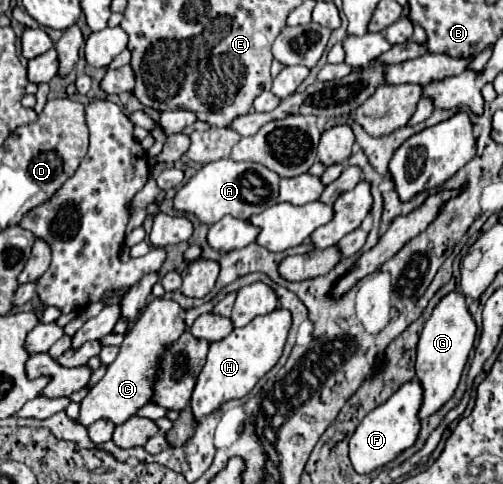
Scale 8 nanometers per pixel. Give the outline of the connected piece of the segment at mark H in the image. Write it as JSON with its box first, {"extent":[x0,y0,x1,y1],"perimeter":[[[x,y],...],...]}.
{"extent":[190,309,292,419],"perimeter":[[[274,309],[268,315],[252,319],[246,327],[234,329],[226,339],[212,343],[190,399],[194,419],[218,411],[220,405],[226,401],[242,399],[278,363],[282,347],[288,337],[290,323],[292,323],[290,311]]]}

